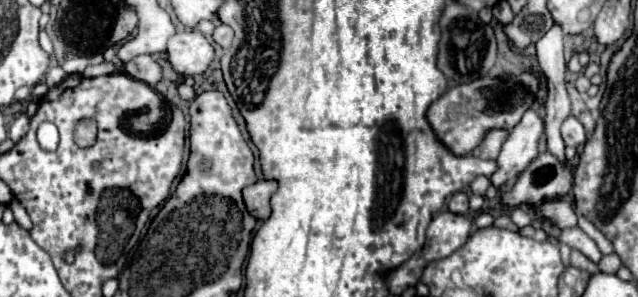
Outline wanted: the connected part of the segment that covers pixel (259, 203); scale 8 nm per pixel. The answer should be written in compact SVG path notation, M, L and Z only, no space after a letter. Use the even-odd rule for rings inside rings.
M258 180L242 190L246 210L250 210L256 220L266 220L270 216L270 196L276 192L276 188L278 184L274 180Z

